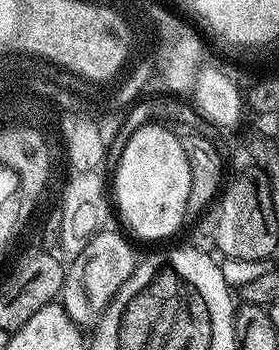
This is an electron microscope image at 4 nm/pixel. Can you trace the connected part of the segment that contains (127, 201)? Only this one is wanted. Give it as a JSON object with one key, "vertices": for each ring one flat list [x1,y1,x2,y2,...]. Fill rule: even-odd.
{"vertices":[[166,124,141,126,132,132,132,140,128,140,116,158,118,167,114,170,114,182,112,178,112,198,117,213,119,210,126,221,125,229,135,239,170,238,181,228,182,222,187,221,188,188,192,188,192,172,182,147,182,138,170,130,173,129]]}

